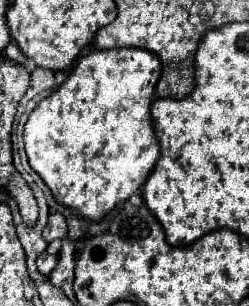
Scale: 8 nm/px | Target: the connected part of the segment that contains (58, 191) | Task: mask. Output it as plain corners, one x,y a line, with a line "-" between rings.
146,49
92,51
76,61
68,79
30,113
24,127
24,145
30,167
44,179
54,199
90,221
102,221
112,209
128,201
148,179
160,157
158,139
152,135
150,105
160,77
160,59

